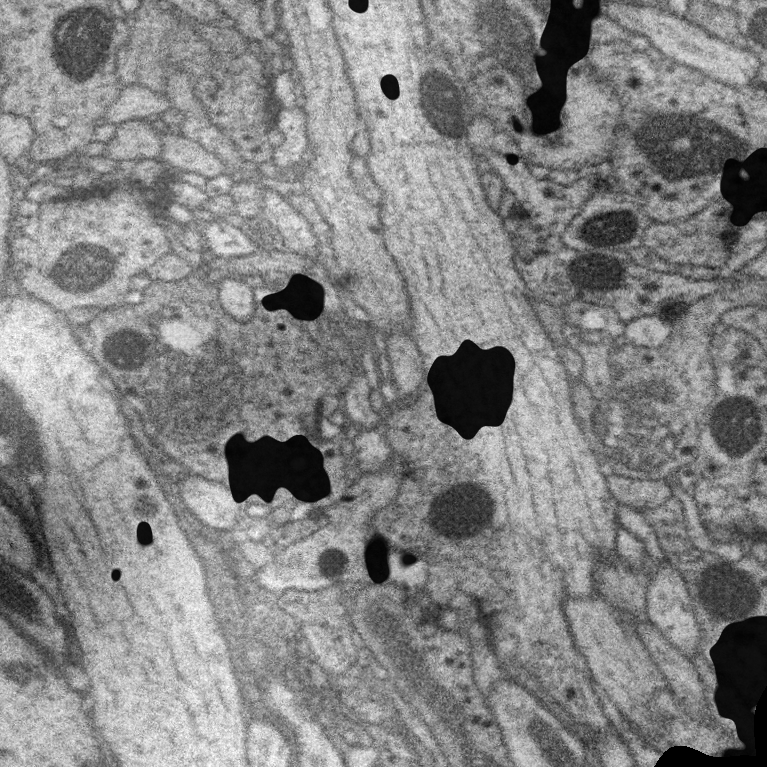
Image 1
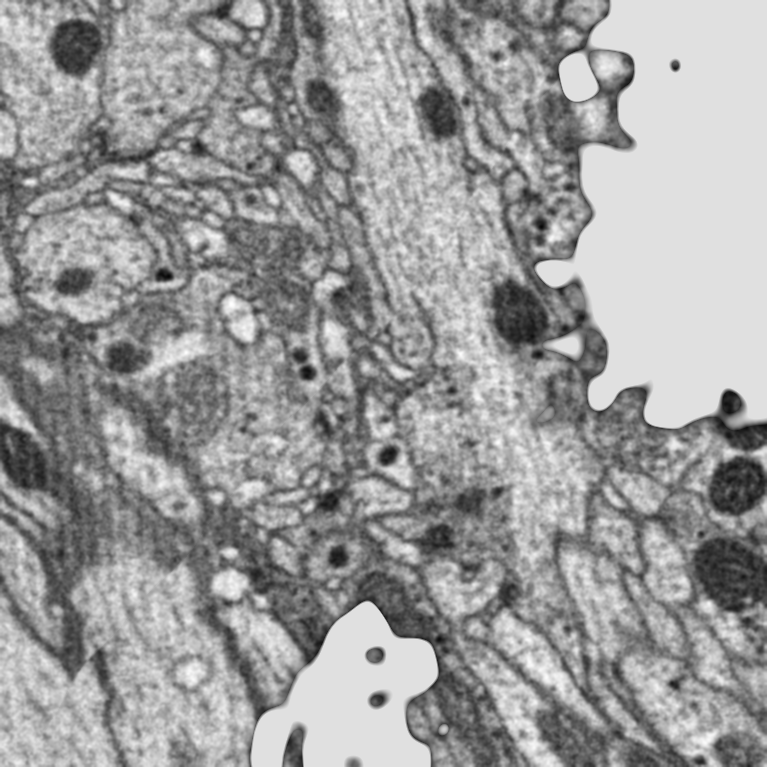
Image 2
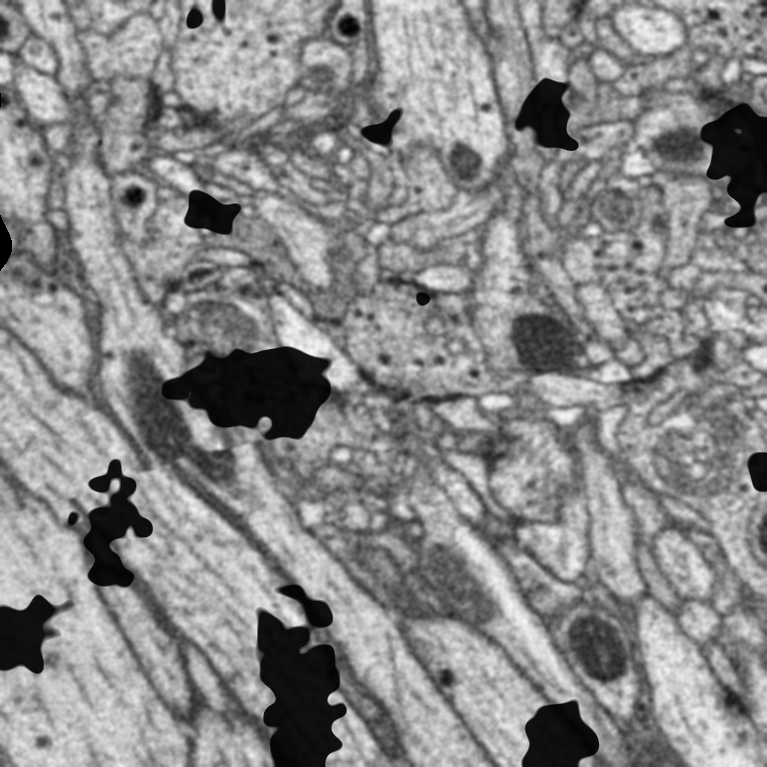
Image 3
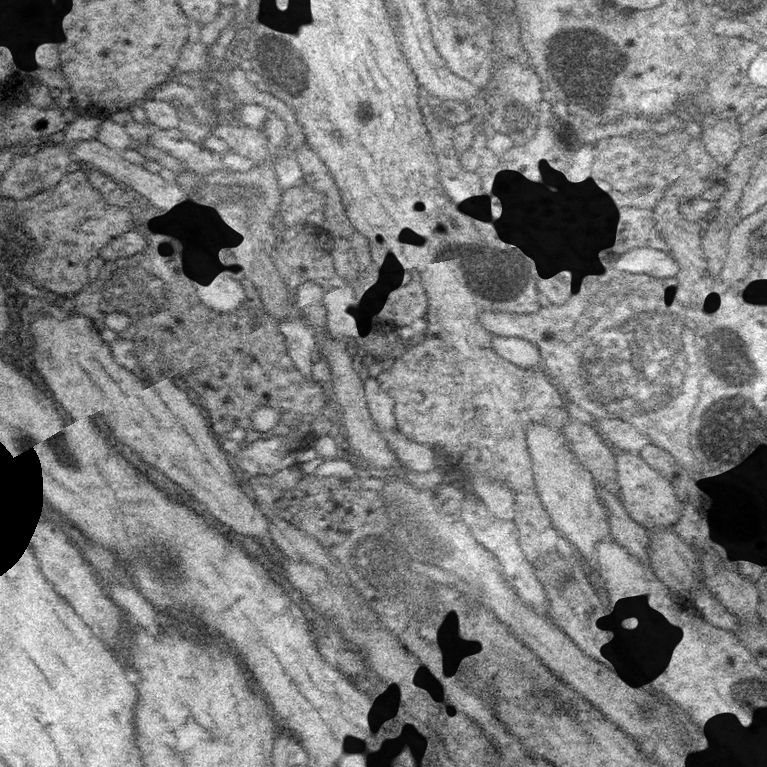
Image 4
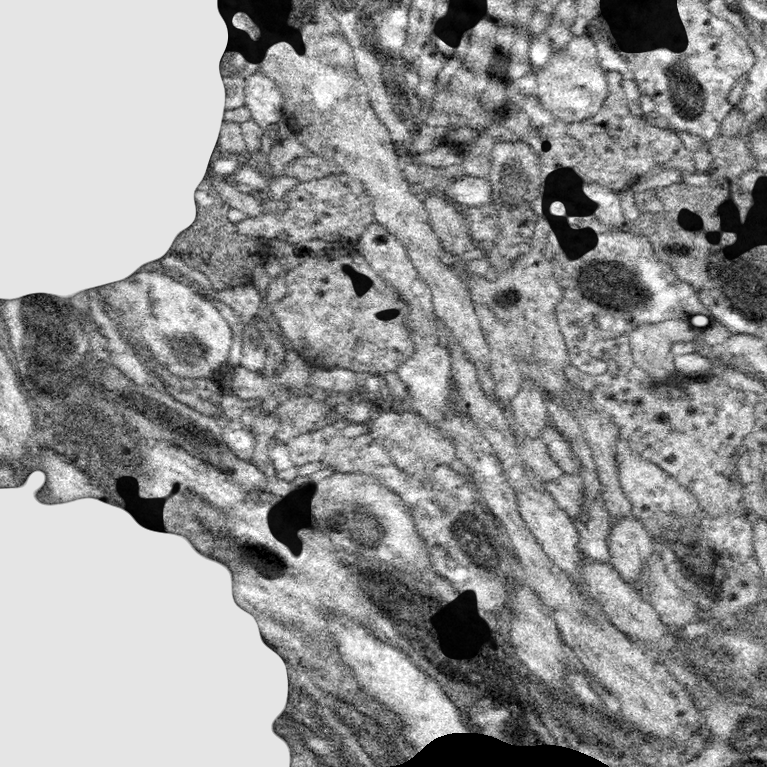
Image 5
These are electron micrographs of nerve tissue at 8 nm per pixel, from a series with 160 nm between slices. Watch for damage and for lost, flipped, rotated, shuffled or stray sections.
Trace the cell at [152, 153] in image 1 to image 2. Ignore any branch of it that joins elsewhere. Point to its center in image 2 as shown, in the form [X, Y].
[158, 69]

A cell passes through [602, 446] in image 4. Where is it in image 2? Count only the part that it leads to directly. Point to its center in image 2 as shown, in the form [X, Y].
[610, 530]

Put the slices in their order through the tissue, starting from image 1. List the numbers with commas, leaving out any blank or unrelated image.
1, 2, 4, 3, 5

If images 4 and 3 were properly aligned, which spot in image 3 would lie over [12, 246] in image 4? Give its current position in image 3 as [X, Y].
[97, 264]

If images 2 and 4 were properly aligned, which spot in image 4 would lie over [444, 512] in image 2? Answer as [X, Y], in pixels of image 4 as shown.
[437, 471]

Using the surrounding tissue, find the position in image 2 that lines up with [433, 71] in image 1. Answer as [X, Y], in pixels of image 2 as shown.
[425, 82]

